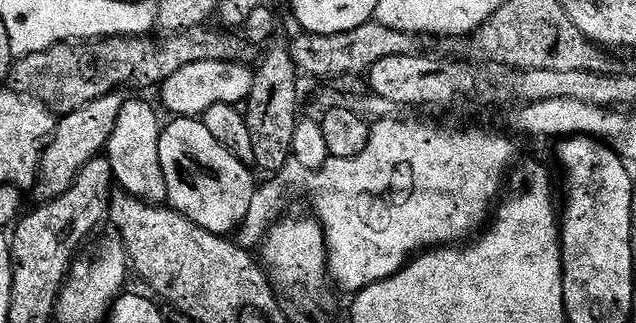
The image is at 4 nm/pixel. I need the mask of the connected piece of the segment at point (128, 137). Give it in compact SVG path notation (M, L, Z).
M130 98L121 107L115 125L115 133L111 133L107 158L116 186L126 195L134 195L139 201L150 205L169 203L169 186L163 177L161 164L161 132L162 120L157 120L157 111L149 103L141 99Z

